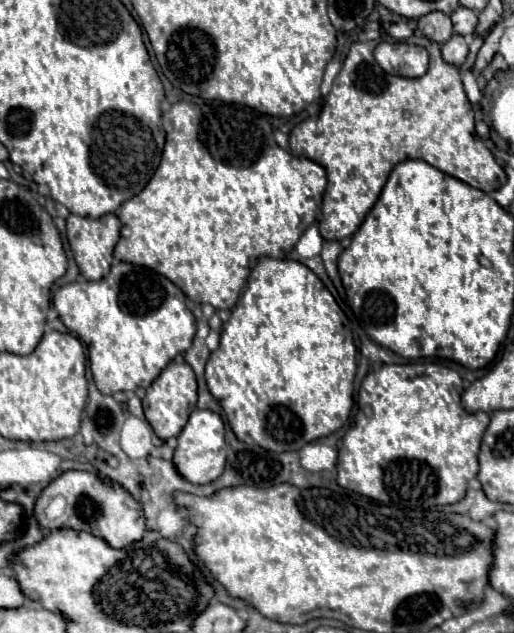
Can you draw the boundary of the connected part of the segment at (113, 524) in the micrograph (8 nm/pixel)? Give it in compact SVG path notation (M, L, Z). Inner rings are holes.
M66 471L58 479L54 479L36 499L34 515L40 523L40 527L46 527L46 529L70 527L76 531L90 531L92 535L102 537L110 547L116 547L116 549L122 549L122 547L142 539L142 535L146 531L144 515L140 511L140 505L134 501L134 497L130 493L122 493L122 487L118 483L100 479L98 475L86 473L86 471ZM58 495L62 495L66 499L64 515L48 521L44 517L44 507Z

